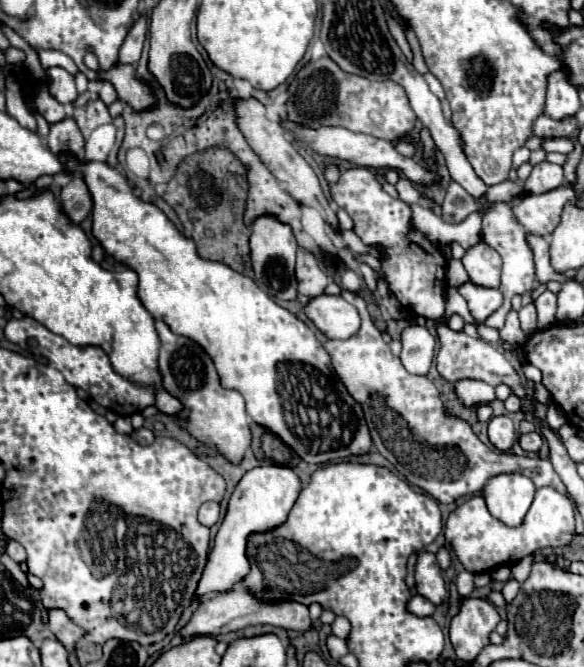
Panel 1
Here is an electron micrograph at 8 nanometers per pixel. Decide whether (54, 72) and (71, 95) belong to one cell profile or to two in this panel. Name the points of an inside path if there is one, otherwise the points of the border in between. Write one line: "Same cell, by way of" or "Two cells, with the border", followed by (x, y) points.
Same cell, by way of (65, 80)

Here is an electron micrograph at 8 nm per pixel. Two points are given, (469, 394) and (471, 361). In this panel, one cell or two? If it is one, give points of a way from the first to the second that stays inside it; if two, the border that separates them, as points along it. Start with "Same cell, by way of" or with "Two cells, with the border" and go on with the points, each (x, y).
Two cells, with the border (454, 384), (454, 382), (460, 381), (461, 379), (476, 379), (488, 383), (489, 385), (491, 385), (491, 387), (495, 388)

